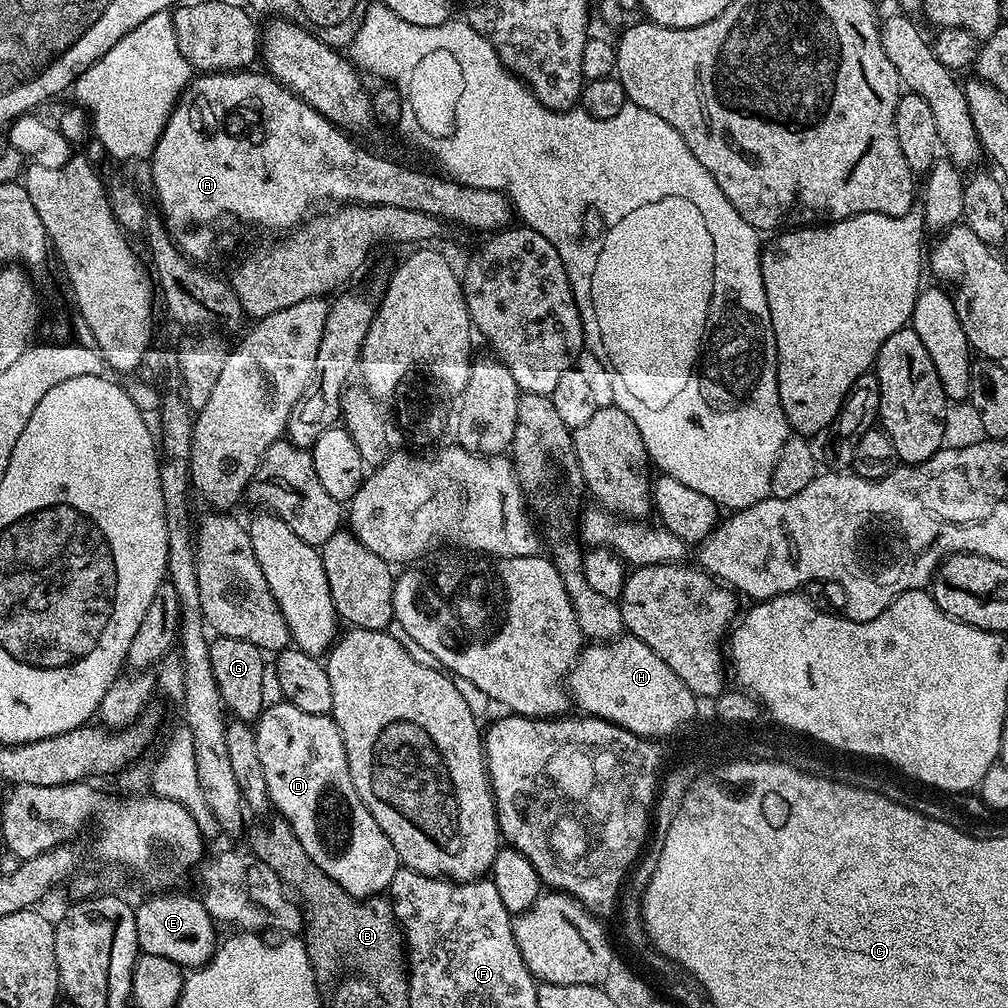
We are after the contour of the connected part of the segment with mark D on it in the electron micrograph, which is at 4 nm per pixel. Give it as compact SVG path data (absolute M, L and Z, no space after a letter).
M281 702L267 705L254 727L258 759L262 761L262 770L266 770L271 807L277 808L280 811L277 813L292 827L310 862L314 862L326 878L342 886L346 894L367 898L387 893L394 874L402 865L390 838L386 838L382 826L374 822L370 810L366 810L362 798L358 798L358 790L354 790L350 766L346 762L346 746L331 715L306 714L306 710L298 710L298 706Z

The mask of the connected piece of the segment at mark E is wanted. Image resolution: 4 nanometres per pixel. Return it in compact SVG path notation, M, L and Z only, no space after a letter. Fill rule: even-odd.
M152 894L149 900L135 905L138 946L143 954L158 954L185 970L203 968L218 947L217 921L206 910L203 899L176 894ZM196 899L196 900L195 900Z

